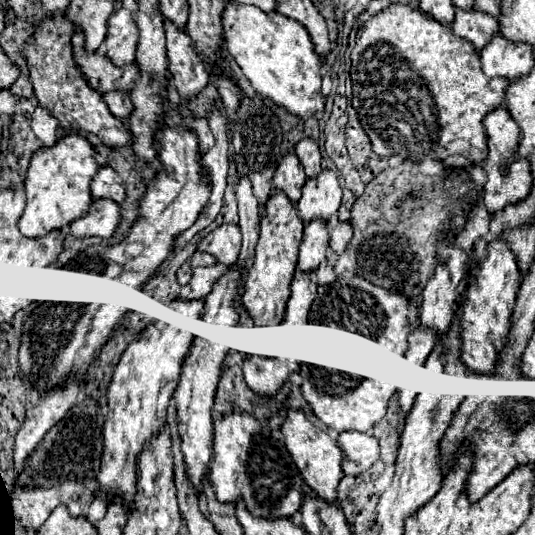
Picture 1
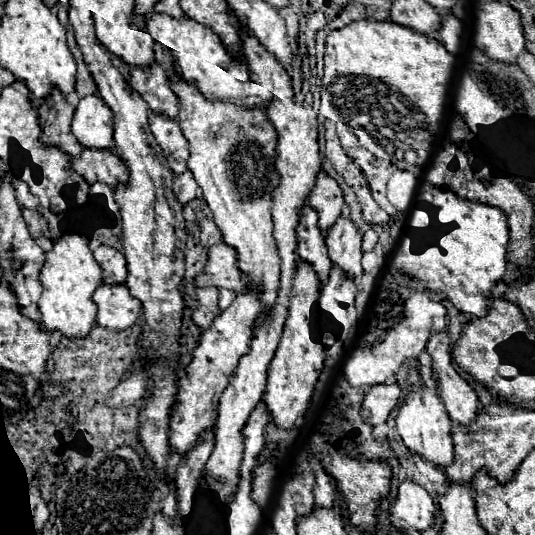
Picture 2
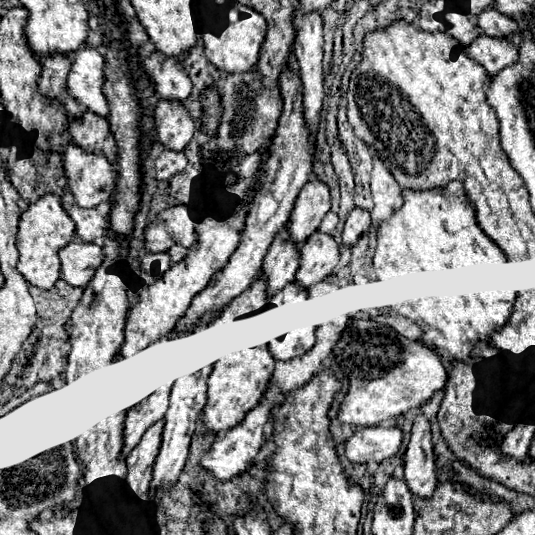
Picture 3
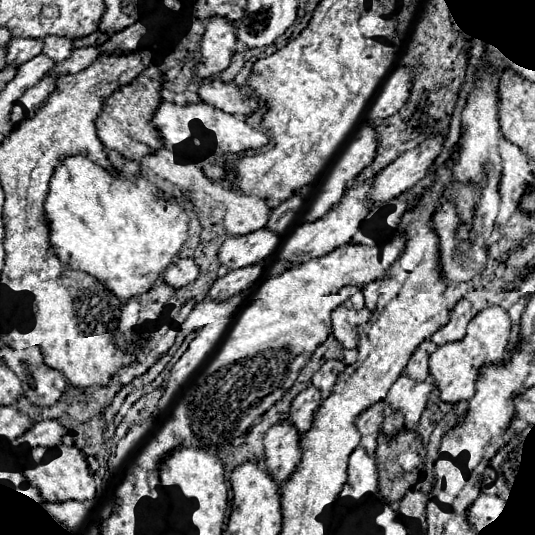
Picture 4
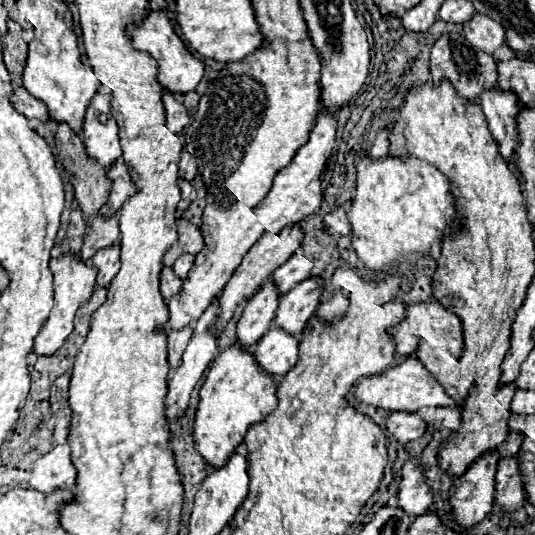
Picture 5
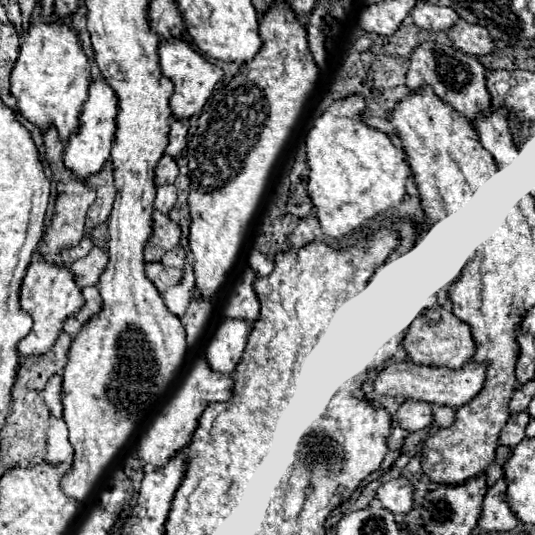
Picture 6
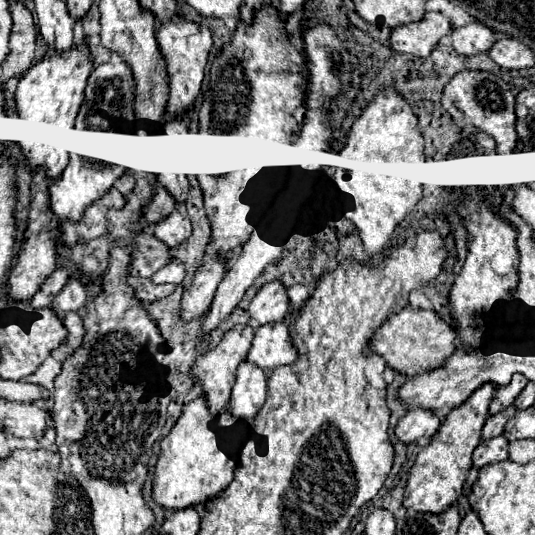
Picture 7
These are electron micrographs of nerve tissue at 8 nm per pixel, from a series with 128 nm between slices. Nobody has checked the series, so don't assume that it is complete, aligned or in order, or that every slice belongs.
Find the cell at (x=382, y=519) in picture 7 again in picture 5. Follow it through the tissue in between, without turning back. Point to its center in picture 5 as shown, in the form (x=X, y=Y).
(x=414, y=498)

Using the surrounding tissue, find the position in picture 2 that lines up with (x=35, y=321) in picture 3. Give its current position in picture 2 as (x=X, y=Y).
(x=76, y=397)

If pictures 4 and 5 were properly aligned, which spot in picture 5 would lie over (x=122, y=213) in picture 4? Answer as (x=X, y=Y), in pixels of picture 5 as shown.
(x=419, y=258)

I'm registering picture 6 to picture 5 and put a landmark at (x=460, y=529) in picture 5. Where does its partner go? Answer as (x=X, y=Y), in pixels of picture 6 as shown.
(x=458, y=528)

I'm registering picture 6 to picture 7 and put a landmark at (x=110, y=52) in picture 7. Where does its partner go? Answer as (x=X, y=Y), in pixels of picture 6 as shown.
(x=101, y=75)

